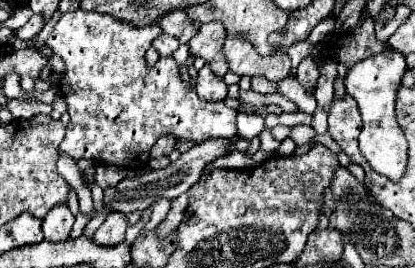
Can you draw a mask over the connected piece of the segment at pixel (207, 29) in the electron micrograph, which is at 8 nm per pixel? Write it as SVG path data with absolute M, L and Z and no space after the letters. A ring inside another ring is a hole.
M205 23L199 27L199 31L191 37L191 41L187 43L189 47L189 53L193 57L201 57L205 59L207 63L211 63L211 69L215 75L223 77L229 67L227 67L227 61L223 59L223 41L225 41L225 27L223 23Z

